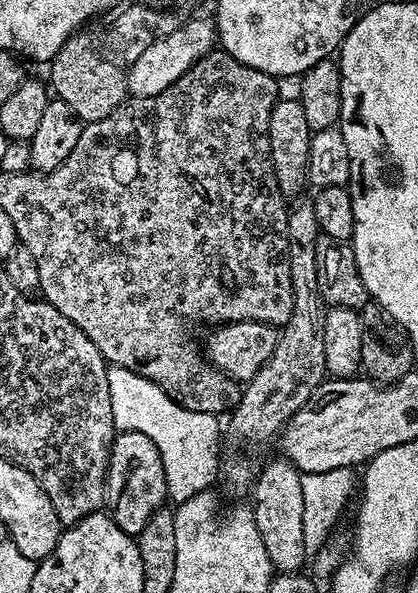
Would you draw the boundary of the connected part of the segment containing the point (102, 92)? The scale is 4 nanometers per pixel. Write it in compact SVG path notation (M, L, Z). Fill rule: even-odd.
M85 31L74 33L48 66L48 80L51 82L52 92L60 101L67 103L67 107L71 107L71 111L75 111L75 115L80 117L82 122L97 121L111 115L127 97L126 70L116 60L113 61L100 57L93 50Z

